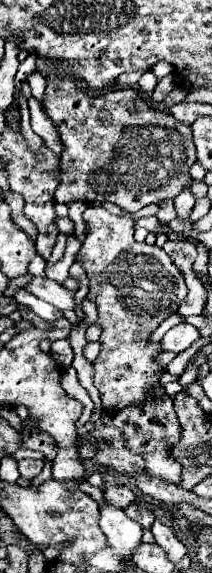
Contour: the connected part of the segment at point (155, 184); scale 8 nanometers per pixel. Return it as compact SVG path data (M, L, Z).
M46 76L46 82L44 106L64 144L62 184L56 188L58 202L110 200L126 212L138 212L148 204L160 204L166 198L176 198L192 184L190 168L196 162L196 148L190 126L174 120L168 112L150 108L146 96L134 88L112 88L102 96L92 96L86 90L80 90L74 80L66 76Z

